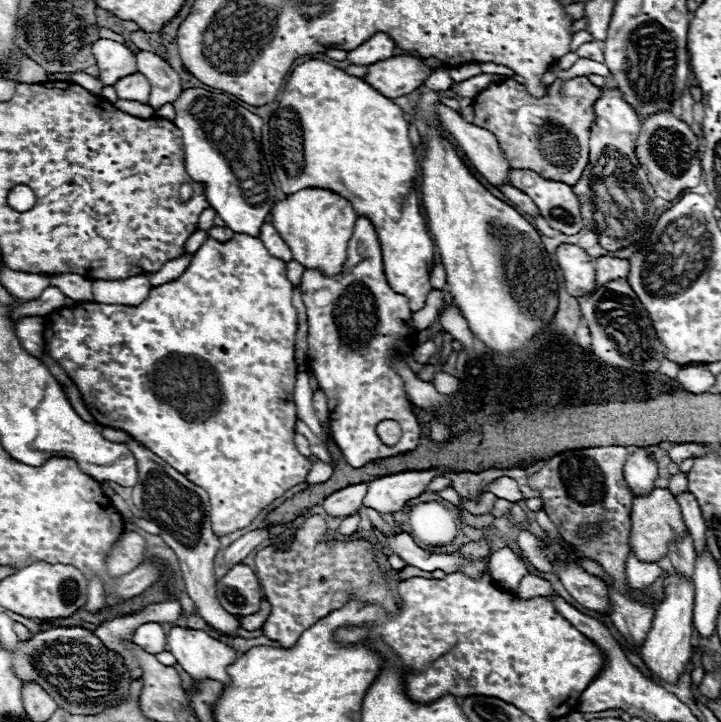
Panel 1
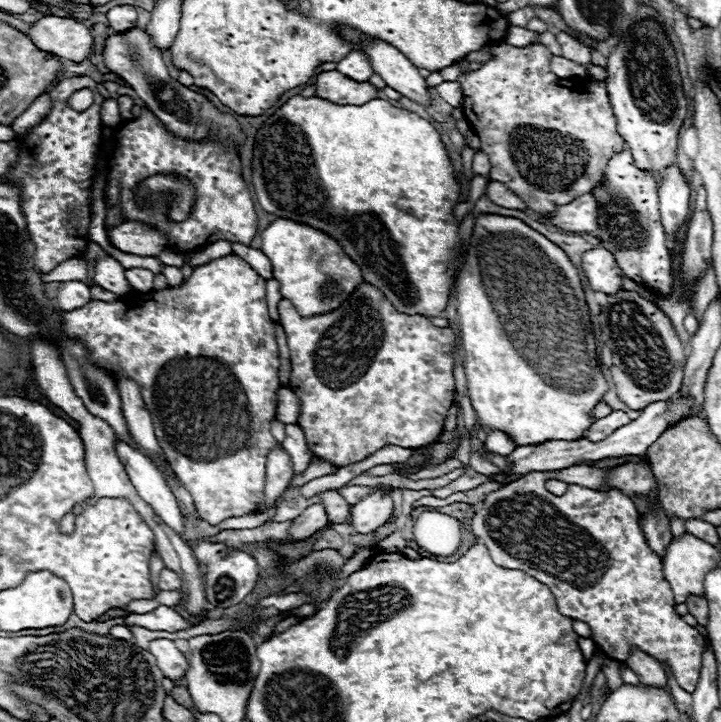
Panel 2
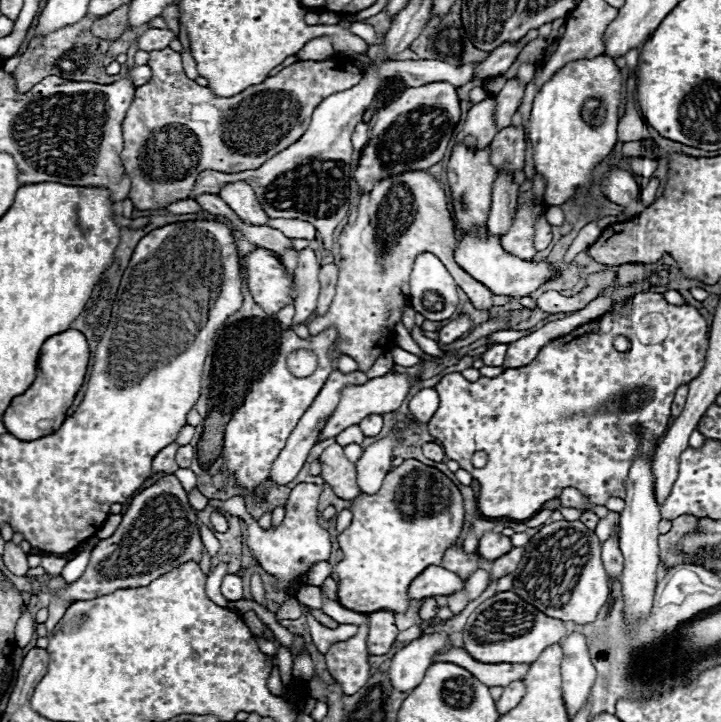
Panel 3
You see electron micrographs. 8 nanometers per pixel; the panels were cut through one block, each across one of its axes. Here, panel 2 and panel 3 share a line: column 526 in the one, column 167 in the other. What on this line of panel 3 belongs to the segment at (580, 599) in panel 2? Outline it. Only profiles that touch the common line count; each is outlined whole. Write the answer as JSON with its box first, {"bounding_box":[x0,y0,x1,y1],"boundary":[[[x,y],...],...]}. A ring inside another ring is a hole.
{"bounding_box":[44,474,204,634],"boundary":[[[166,474],[156,484],[132,498],[128,510],[124,512],[124,520],[120,522],[114,536],[100,540],[98,546],[92,550],[90,564],[82,578],[74,584],[68,584],[56,594],[56,598],[52,598],[48,606],[50,616],[44,622],[48,634],[52,634],[54,626],[60,622],[70,602],[100,598],[120,588],[148,586],[152,580],[172,572],[186,562],[200,562],[202,550],[204,544],[200,540],[196,510],[188,504],[188,496],[180,480],[174,474]]]}

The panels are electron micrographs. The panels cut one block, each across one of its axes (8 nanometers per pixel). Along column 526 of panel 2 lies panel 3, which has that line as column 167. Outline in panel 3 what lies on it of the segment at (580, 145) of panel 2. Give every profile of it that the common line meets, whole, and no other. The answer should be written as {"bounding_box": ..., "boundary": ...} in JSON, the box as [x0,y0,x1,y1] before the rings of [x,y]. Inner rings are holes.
{"bounding_box":[120,48,362,210],"boundary":[[[172,48],[152,50],[148,66],[152,68],[152,80],[136,88],[134,102],[122,122],[124,150],[120,158],[132,182],[128,198],[134,202],[136,210],[158,210],[172,202],[184,200],[192,192],[198,174],[204,170],[224,170],[228,174],[256,170],[256,166],[262,166],[268,158],[292,146],[306,132],[314,108],[326,96],[332,96],[340,90],[350,90],[362,78],[362,72],[342,56],[322,62],[304,60],[280,70],[276,76],[270,76],[262,84],[250,86],[232,98],[218,98],[208,88],[198,86],[184,74],[180,52]]]}

